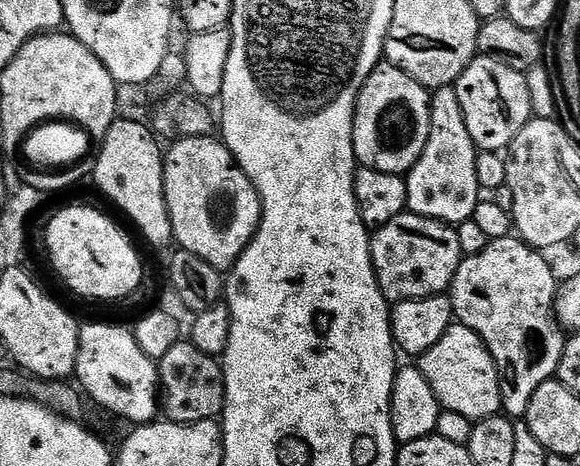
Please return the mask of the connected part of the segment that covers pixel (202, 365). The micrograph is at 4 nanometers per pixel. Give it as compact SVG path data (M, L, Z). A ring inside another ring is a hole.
M179 341L164 353L158 363L158 386L160 388L160 411L171 423L199 423L217 420L226 406L226 379L222 375L222 364L215 356L206 355L192 341Z

